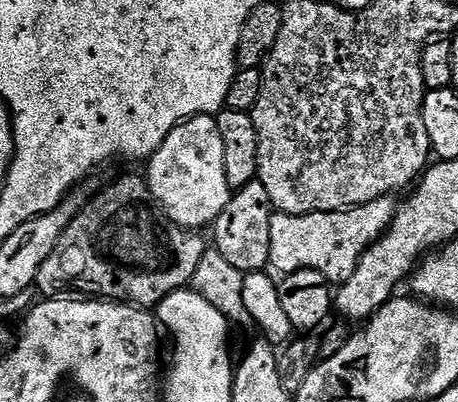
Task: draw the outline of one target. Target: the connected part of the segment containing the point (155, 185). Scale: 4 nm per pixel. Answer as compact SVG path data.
M204 115L191 117L182 121L177 128L161 143L161 147L146 162L147 173L145 180L151 193L155 196L155 205L173 223L177 223L183 229L192 231L202 230L202 225L214 226L215 220L225 211L225 207L231 201L233 190L225 179L225 143L221 143L221 131L217 127L215 117Z

